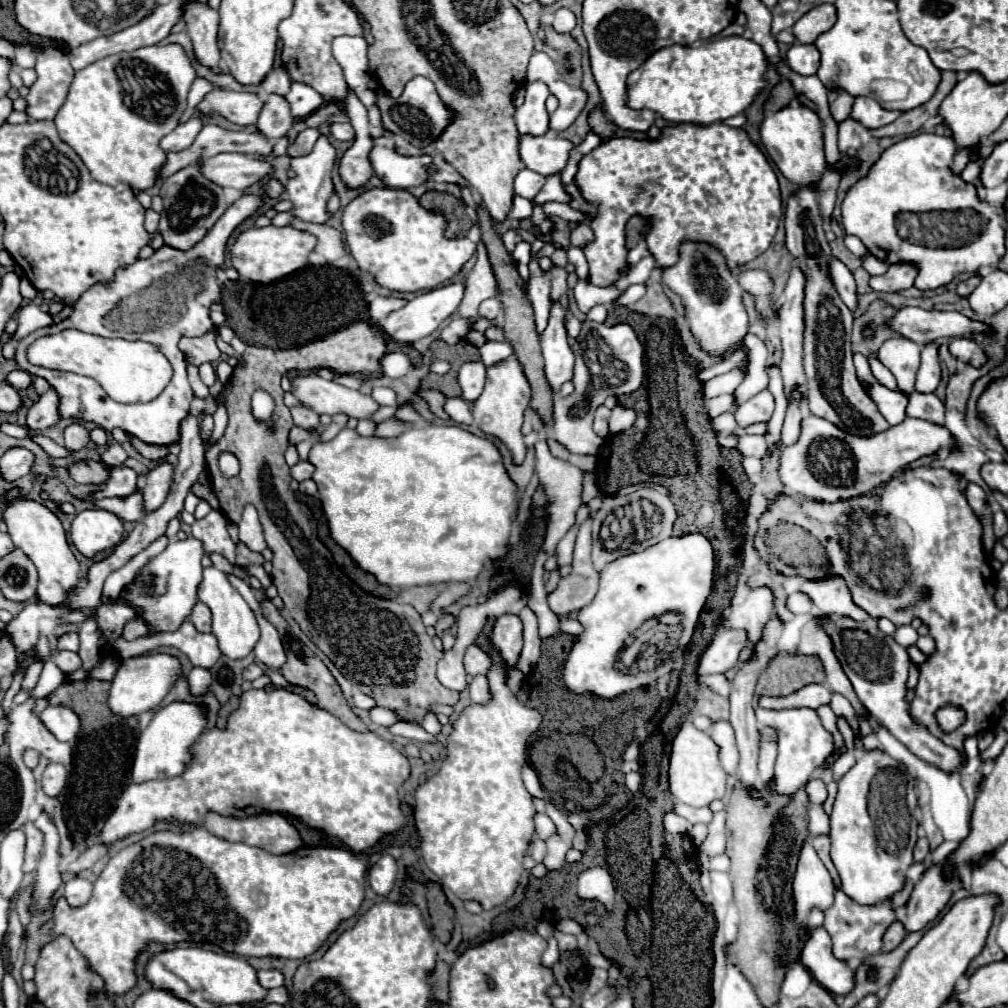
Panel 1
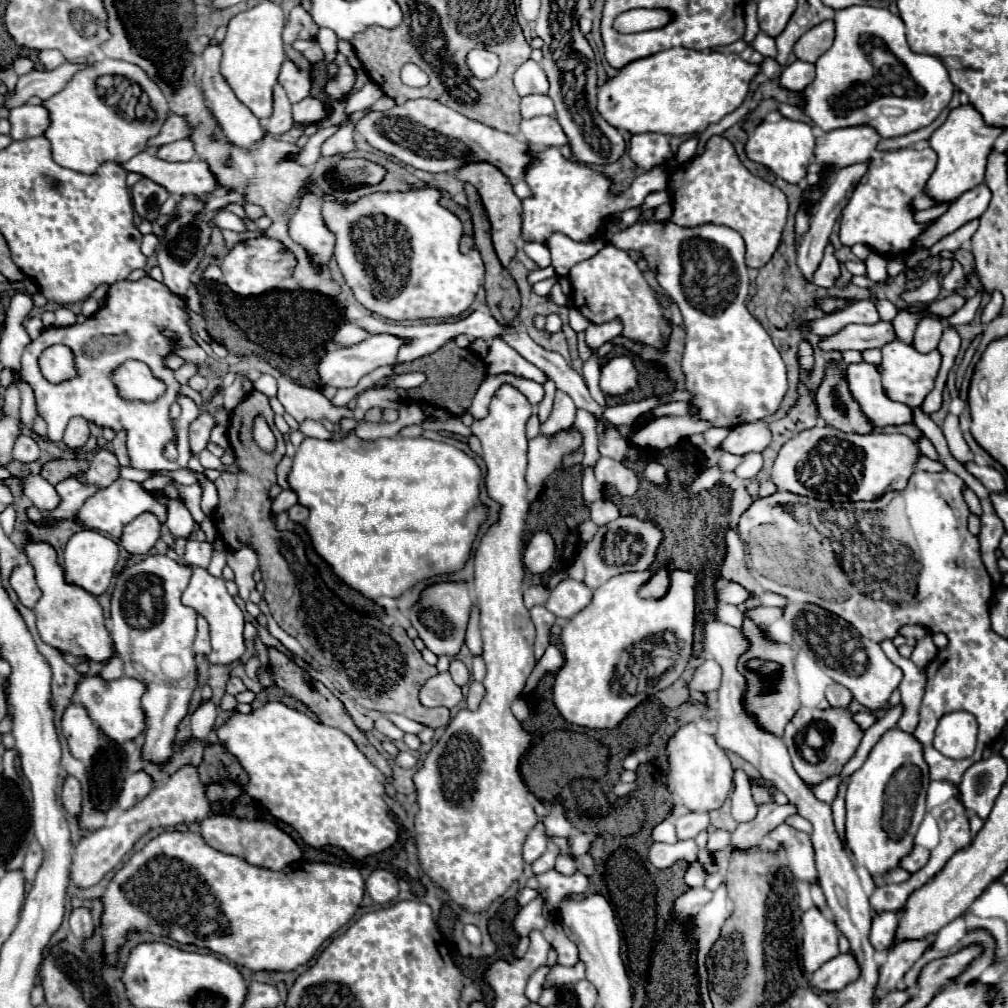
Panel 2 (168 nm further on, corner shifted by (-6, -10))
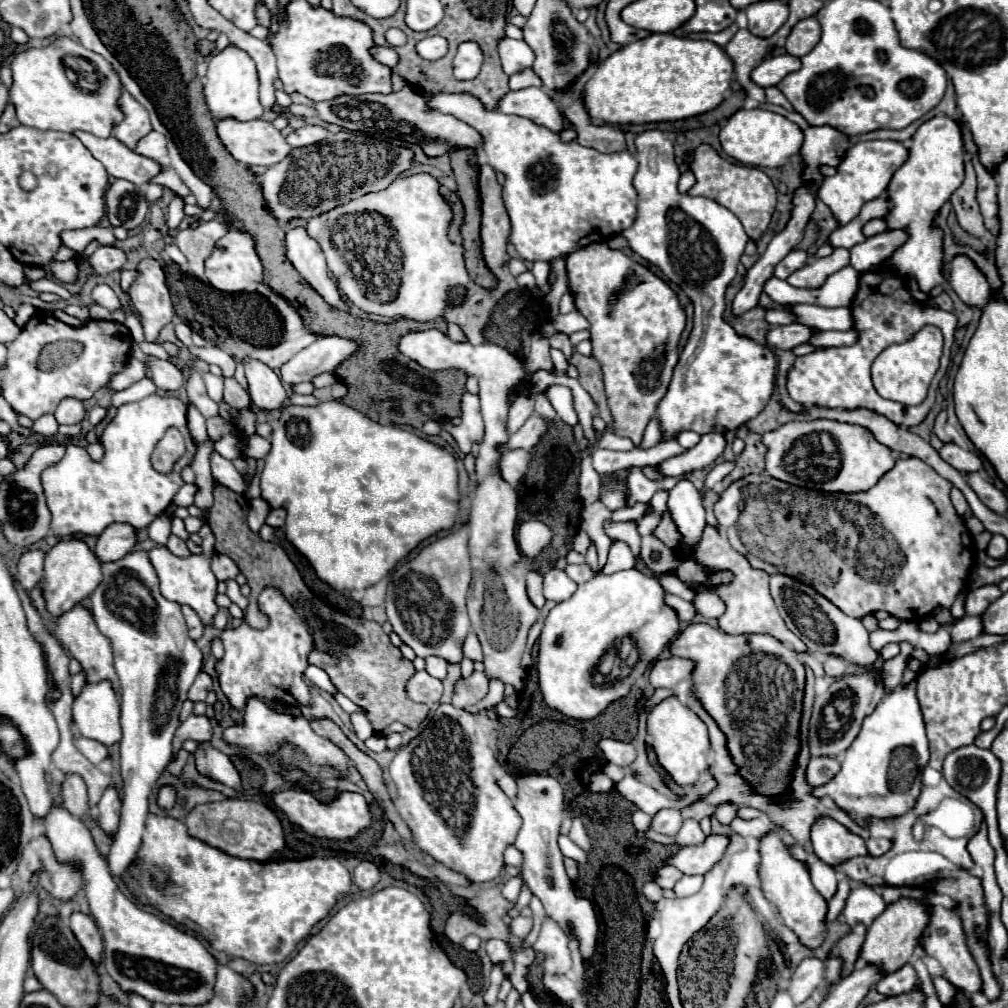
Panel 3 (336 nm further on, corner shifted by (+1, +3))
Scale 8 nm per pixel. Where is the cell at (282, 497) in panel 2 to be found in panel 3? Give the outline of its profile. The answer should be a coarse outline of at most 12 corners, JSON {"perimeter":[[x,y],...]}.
{"perimeter":[[262,498],[250,502],[248,528],[258,534],[270,506]]}

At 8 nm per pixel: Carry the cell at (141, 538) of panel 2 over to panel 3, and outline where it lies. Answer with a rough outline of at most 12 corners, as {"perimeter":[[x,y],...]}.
{"perimeter":[[128,524],[108,526],[94,546],[98,562],[116,562],[136,544]]}

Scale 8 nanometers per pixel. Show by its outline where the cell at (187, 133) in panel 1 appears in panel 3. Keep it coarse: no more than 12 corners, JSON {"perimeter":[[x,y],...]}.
{"perimeter":[[148,132],[134,148],[136,154],[160,164],[168,160],[166,138]]}

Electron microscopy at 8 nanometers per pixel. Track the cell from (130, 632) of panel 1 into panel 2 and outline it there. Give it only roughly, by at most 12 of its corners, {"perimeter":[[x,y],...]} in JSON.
{"perimeter":[[111,657],[101,667],[101,677],[111,681],[123,675],[123,659]]}

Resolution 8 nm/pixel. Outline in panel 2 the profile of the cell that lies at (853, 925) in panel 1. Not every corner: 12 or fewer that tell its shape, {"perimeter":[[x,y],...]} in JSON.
{"perimeter":[[853,951],[839,953],[811,975],[821,991],[841,991],[859,979]]}

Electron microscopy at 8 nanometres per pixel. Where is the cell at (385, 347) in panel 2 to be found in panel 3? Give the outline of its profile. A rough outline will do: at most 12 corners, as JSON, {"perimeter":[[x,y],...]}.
{"perimeter":[[318,338],[280,366],[284,384],[336,370],[360,350],[354,340]]}

